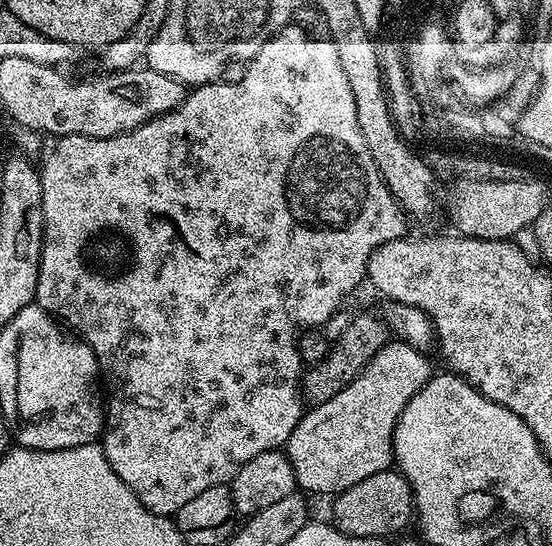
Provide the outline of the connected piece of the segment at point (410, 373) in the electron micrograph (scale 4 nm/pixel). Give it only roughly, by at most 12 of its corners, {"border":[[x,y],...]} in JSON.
{"border":[[392,339],[304,411],[285,445],[304,493],[392,467],[397,418],[433,375]]}

